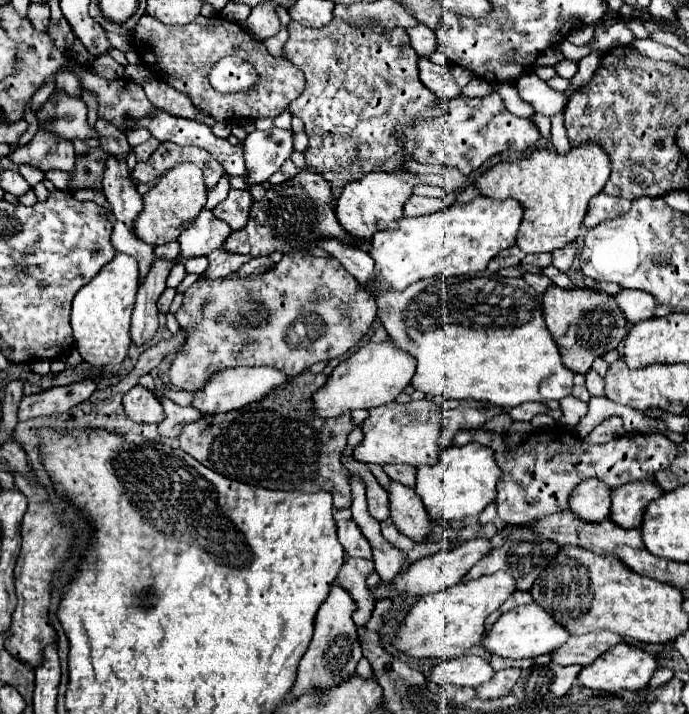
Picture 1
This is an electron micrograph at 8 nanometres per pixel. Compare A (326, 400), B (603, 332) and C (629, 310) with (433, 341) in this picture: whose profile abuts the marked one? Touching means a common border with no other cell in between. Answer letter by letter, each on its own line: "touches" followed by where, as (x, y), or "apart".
A: touches (406, 353)
B: touches (553, 339)
C: apart

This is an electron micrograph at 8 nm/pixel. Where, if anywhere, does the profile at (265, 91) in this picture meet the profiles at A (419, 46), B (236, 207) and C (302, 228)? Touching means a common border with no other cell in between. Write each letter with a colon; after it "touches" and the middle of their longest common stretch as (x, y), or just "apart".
A: apart
B: apart
C: apart

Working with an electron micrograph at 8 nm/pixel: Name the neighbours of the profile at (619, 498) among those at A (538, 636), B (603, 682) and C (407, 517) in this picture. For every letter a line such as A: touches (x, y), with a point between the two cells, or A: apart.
A: apart
B: apart
C: apart

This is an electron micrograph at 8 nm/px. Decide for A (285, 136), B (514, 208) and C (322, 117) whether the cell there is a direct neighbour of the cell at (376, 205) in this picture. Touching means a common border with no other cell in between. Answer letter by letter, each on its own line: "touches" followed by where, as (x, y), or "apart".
A: apart
B: touches (387, 229)
C: touches (363, 175)

